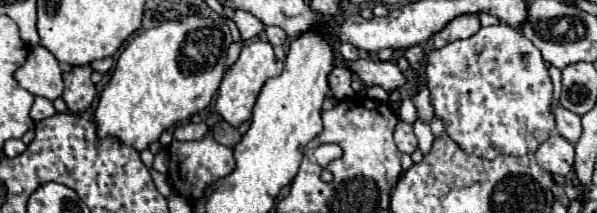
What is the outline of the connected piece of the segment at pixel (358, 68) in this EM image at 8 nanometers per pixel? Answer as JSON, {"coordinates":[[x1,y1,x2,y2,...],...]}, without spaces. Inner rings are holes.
{"coordinates":[[358,60,348,62,350,70,356,72,366,86,382,86,386,92,396,88,406,88,408,80,402,70,394,62,372,62,372,60]]}

